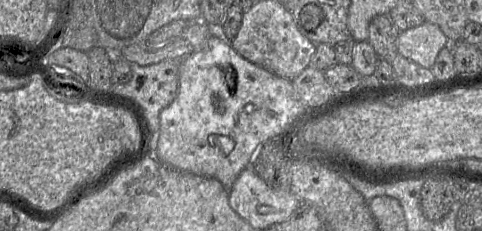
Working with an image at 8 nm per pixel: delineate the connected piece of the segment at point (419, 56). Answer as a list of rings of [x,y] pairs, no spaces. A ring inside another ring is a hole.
[[[423,24],[400,32],[398,53],[415,64],[431,69],[439,52],[450,44],[446,35],[435,24]]]

